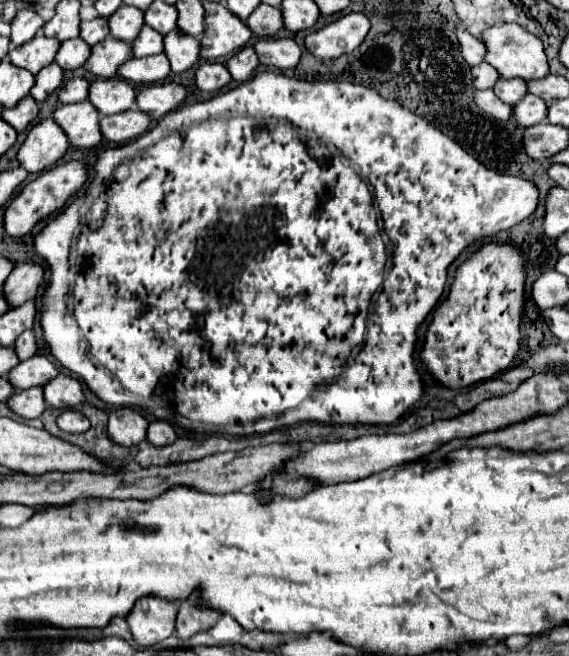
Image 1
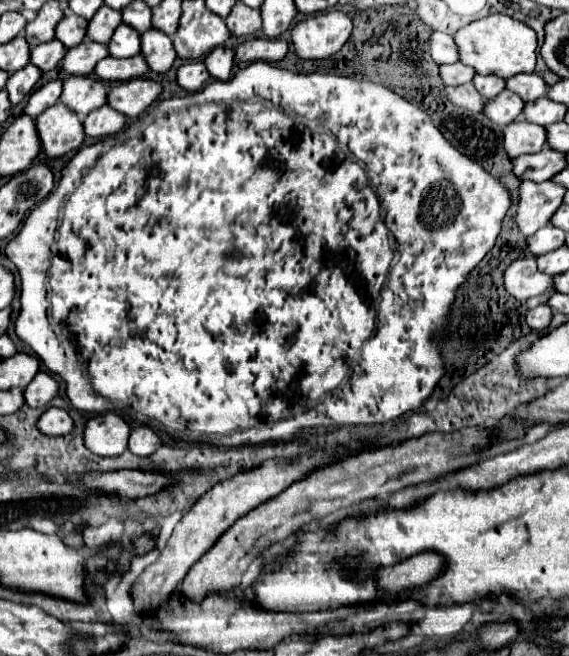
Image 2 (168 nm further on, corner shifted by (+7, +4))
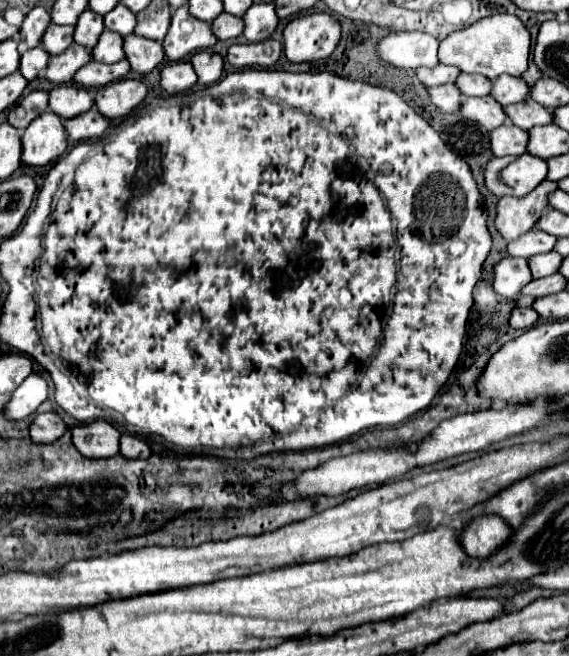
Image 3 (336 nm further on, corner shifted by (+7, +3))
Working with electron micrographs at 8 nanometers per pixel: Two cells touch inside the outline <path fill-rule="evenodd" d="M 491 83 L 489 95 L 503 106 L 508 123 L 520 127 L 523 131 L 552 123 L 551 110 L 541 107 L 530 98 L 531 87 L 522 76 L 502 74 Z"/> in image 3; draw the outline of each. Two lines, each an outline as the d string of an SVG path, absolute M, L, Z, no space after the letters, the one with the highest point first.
M499 75L491 81L492 89L489 93L502 106L524 102L529 97L531 87L526 84L522 76Z
M530 96L524 99L524 102L503 106L503 110L506 113L508 123L520 127L523 131L552 123L551 110L541 107Z

